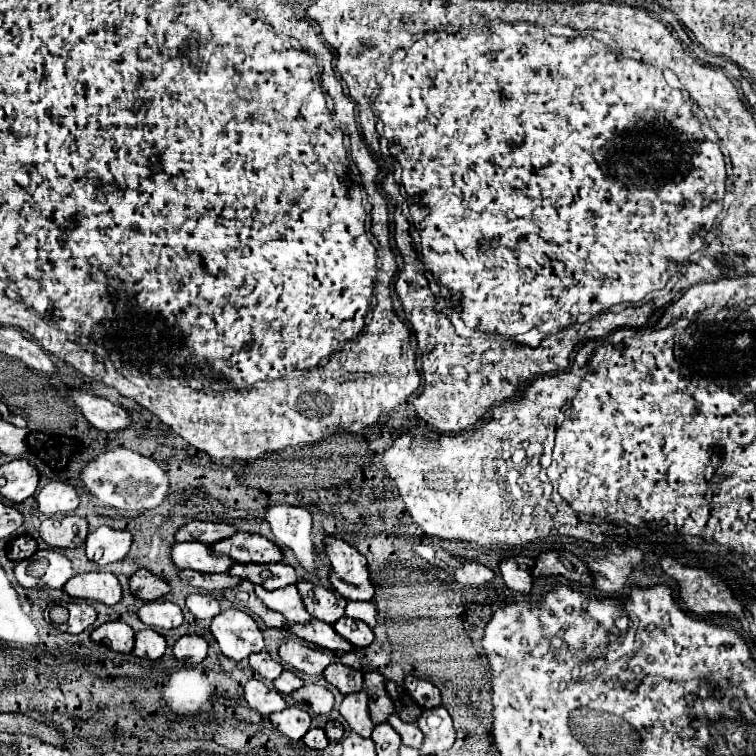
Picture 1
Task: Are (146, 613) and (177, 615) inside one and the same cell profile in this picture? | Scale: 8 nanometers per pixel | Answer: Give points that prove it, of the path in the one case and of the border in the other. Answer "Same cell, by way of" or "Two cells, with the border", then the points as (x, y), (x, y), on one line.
Same cell, by way of (162, 609)

